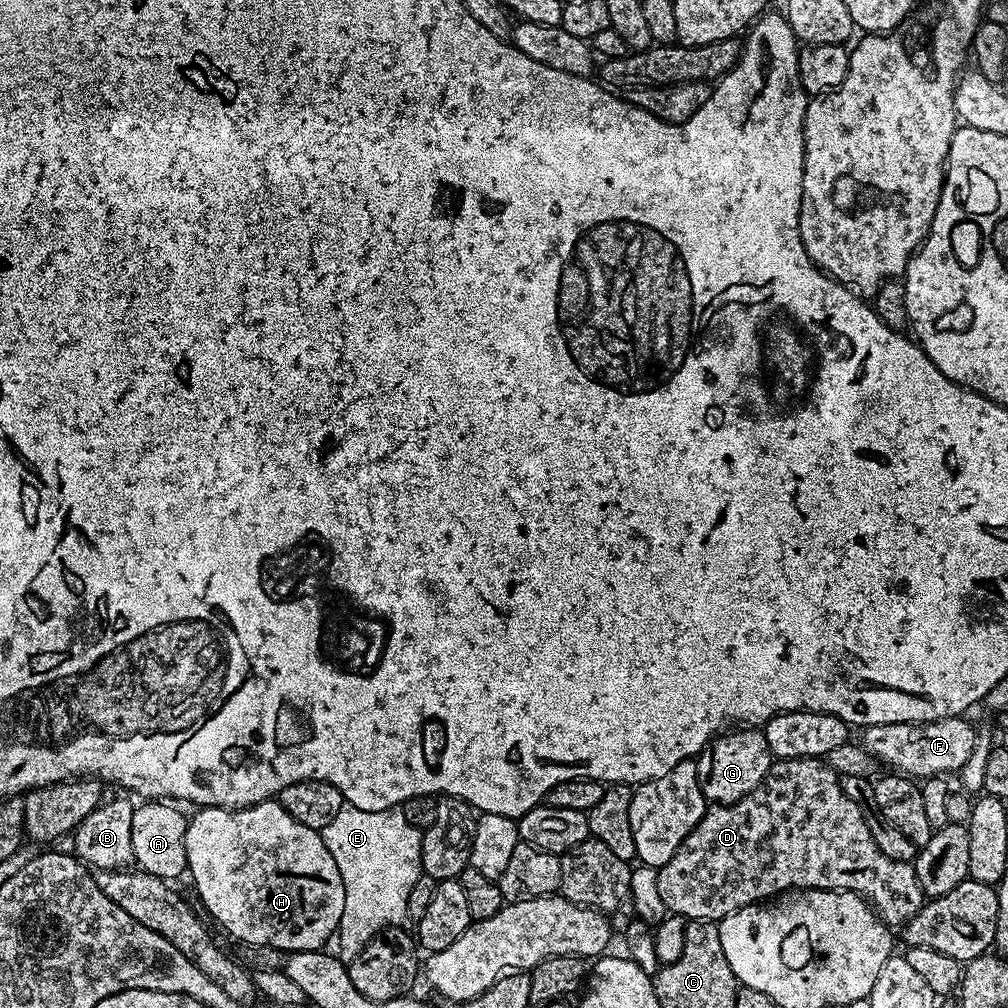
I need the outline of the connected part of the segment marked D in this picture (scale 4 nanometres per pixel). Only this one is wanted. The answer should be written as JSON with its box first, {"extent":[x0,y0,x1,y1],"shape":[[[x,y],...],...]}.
{"extent":[656,756,926,930],"shape":[[[811,756],[801,760],[776,760],[772,769],[766,774],[764,783],[760,787],[750,790],[750,794],[746,794],[746,798],[738,798],[738,802],[733,804],[711,805],[705,811],[704,817],[698,822],[698,826],[694,826],[694,830],[690,830],[690,834],[682,842],[682,846],[678,846],[674,858],[670,858],[670,862],[666,862],[666,866],[662,866],[657,871],[656,877],[658,878],[658,895],[667,906],[669,913],[673,916],[679,916],[685,921],[710,920],[719,922],[725,916],[737,912],[739,908],[773,899],[782,892],[806,888],[825,888],[828,892],[858,893],[872,905],[876,915],[888,925],[889,929],[896,930],[908,924],[910,918],[914,918],[914,914],[918,914],[918,910],[922,910],[922,906],[926,903],[922,886],[918,886],[915,867],[909,862],[898,862],[886,858],[886,854],[882,854],[882,850],[878,850],[878,842],[874,842],[874,834],[870,834],[870,826],[866,826],[863,810],[853,800],[846,798],[836,771],[829,768],[823,759]]]}

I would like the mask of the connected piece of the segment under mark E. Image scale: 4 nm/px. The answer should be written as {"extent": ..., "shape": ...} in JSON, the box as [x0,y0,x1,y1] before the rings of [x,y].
{"extent":[322,803,422,962],"shape":[[[345,803],[342,810],[338,810],[334,822],[322,830],[326,850],[338,865],[338,874],[342,874],[342,886],[346,890],[346,906],[342,906],[342,918],[338,929],[340,949],[338,955],[341,960],[350,962],[361,950],[368,945],[370,938],[374,938],[384,928],[395,928],[408,920],[406,898],[410,898],[410,886],[418,882],[422,874],[420,866],[420,837],[421,829],[410,826],[406,822],[403,807],[387,808],[386,810],[358,810],[353,804]]]}

